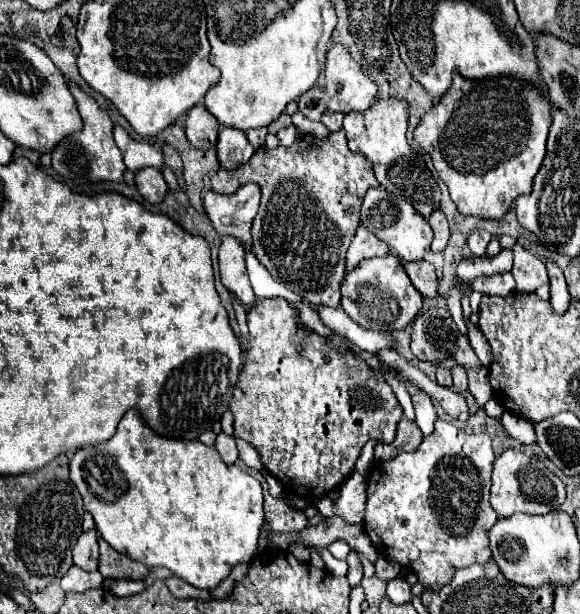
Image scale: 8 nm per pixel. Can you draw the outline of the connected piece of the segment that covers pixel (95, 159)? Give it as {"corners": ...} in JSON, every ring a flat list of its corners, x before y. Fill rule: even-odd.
{"corners":[[68,80,68,88,72,96,76,98,78,112,82,116,82,130,72,132,66,138,62,138,54,150,52,150,52,168,62,176,62,180,74,190,74,192,84,192,86,194,86,182,94,184,98,180,112,180,112,182,122,182,122,172,124,172,124,162,120,150,114,146,112,138,112,120,106,110,102,110,96,100,92,100,86,92,82,92,72,80]]}

